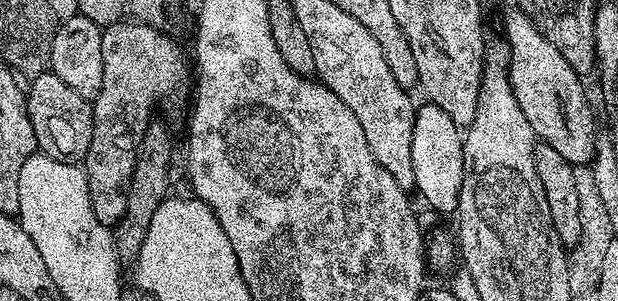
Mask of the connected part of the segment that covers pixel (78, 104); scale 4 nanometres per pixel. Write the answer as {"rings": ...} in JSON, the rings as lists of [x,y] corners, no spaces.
{"rings":[[[52,72],[49,76],[34,80],[30,108],[35,142],[42,155],[68,162],[79,162],[86,157],[89,142],[93,138],[95,109],[92,101],[81,98],[73,86],[65,86],[65,82],[61,82],[61,78]]]}

